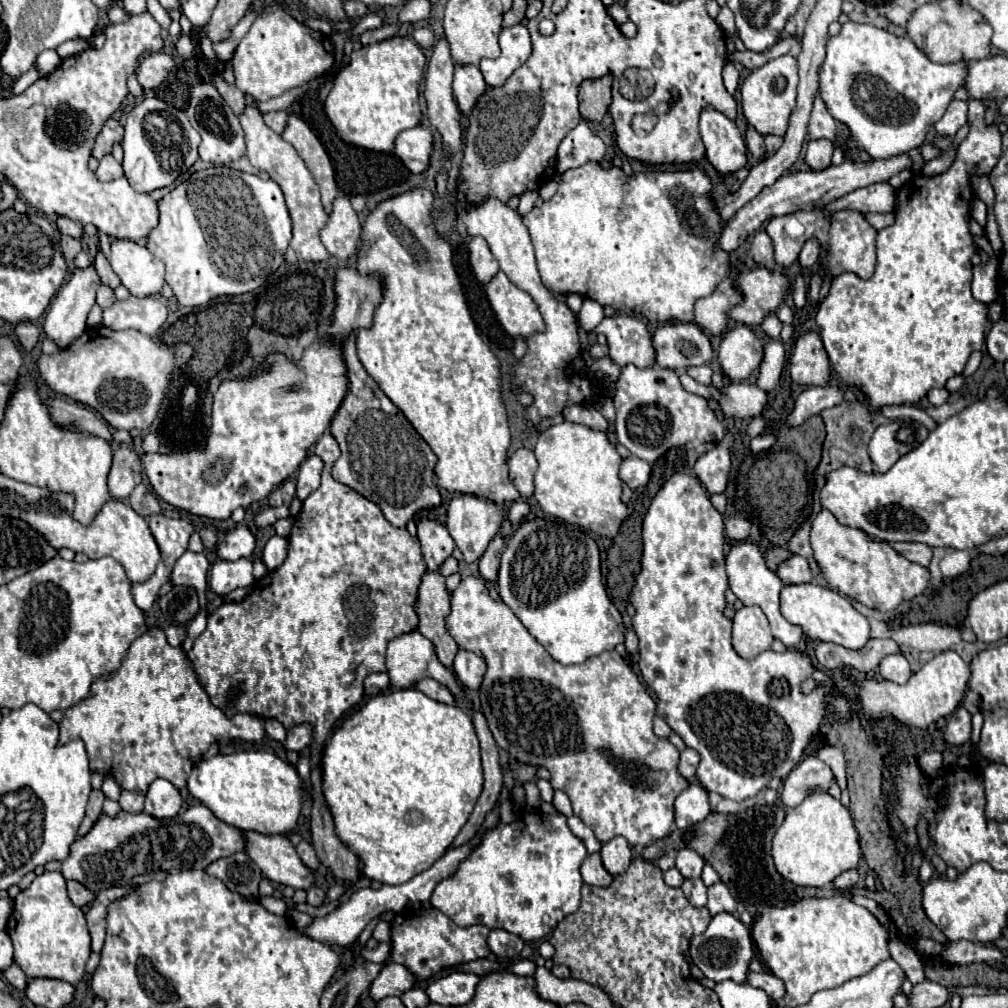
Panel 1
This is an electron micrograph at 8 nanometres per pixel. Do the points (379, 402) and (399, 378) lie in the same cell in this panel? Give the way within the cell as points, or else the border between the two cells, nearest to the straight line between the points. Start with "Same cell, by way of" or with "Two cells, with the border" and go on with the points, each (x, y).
Two cells, with the border (356, 345), (358, 358), (364, 365), (366, 372), (378, 384), (380, 390), (402, 411), (402, 414), (412, 424), (414, 430), (422, 437)

